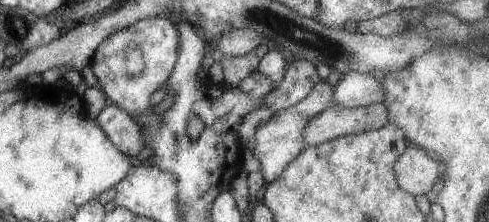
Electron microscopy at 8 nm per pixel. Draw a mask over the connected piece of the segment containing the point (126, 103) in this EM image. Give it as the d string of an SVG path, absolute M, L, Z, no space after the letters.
M161 17L146 18L105 37L94 50L89 66L108 102L118 105L131 117L140 114L137 121L144 132L157 134L163 124L163 114L145 116L144 113L154 107L149 103L150 96L158 87L166 85L178 52L177 23Z

